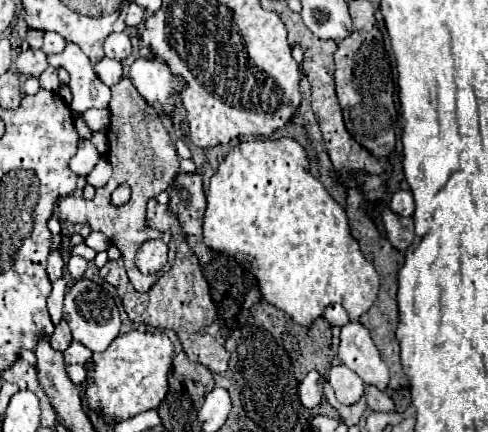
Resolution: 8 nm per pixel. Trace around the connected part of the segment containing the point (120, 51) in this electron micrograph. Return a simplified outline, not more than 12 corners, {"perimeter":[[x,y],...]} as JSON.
{"perimeter":[[125,32],[109,34],[105,56],[125,60],[131,40]]}

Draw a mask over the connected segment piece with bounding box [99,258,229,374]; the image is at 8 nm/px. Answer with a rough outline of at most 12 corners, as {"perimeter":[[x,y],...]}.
{"perimeter":[[177,258],[145,294],[121,260],[99,274],[131,322],[173,330],[213,374],[229,352],[201,334],[217,310],[197,258]]}

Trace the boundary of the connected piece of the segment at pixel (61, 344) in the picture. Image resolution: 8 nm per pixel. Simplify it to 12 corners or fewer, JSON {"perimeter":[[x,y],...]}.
{"perimeter":[[65,320],[55,325],[51,346],[65,352],[72,334]]}

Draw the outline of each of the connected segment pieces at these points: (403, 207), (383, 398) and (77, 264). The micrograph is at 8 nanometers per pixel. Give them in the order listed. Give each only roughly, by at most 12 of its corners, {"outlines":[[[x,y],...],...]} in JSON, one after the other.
{"outlines":[[[409,190],[391,196],[391,210],[399,216],[411,216],[415,210]],[[369,386],[367,406],[373,412],[395,412],[387,392]],[[71,256],[67,268],[73,278],[81,278],[87,270],[87,260]]]}

